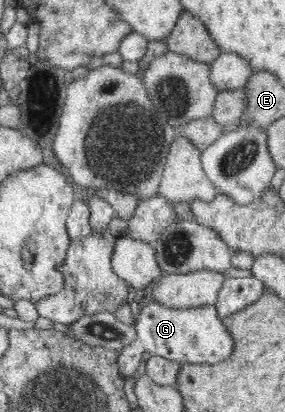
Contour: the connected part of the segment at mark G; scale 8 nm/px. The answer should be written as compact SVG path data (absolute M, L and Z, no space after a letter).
M148 302L134 317L136 340L151 355L182 364L214 364L230 357L234 340L228 334L222 319L218 317L216 306L198 308L171 308L160 302Z

